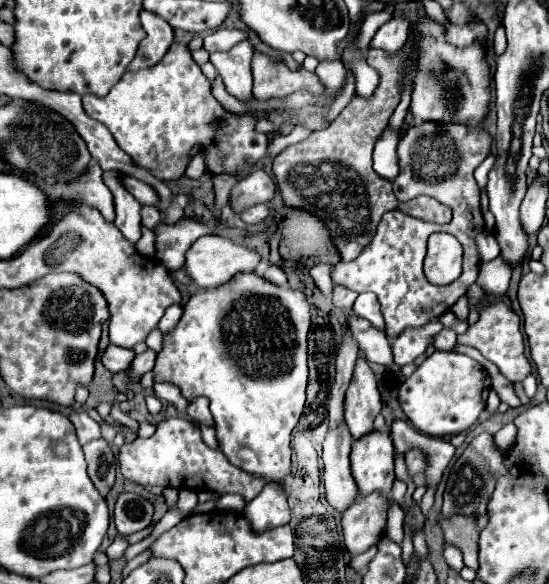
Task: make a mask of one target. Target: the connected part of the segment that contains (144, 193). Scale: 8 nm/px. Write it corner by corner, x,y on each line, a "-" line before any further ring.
122,176
122,184
124,188
140,202
140,204
152,204
152,206
160,206
158,204
158,196
154,190
148,188
148,184
142,184
140,180
134,180
130,176

